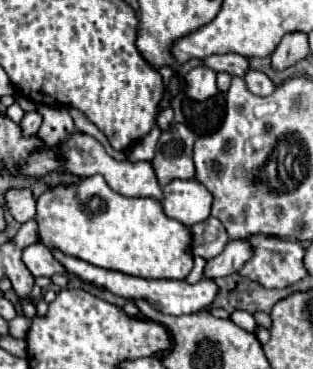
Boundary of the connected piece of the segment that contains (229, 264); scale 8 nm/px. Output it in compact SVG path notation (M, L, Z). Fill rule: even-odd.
M229 241L227 247L205 267L205 277L217 279L237 273L253 257L253 245L247 241Z

